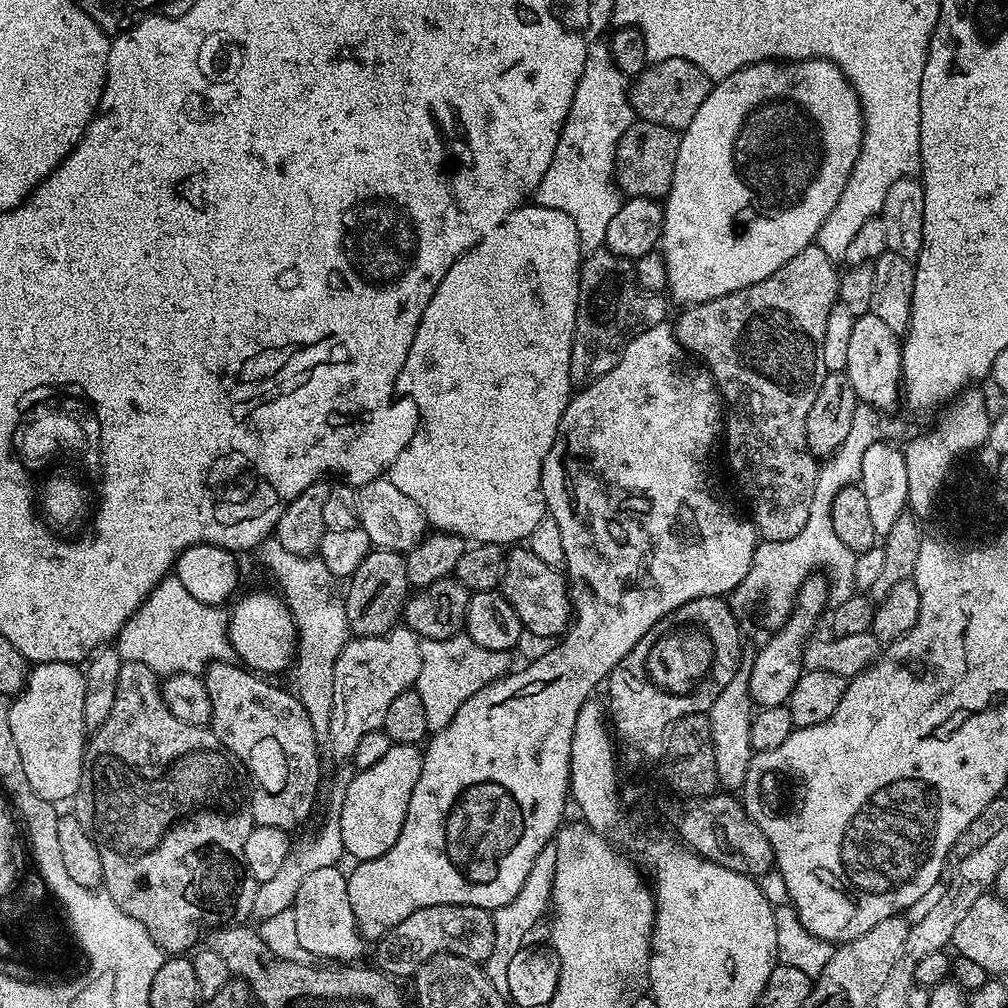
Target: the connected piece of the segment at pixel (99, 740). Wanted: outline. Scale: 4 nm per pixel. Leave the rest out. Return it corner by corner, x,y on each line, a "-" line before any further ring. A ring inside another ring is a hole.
142,662
124,663
118,674
118,694
114,694
114,706
110,710
110,718
102,722
97,732
91,733
84,750
84,773
80,788
74,797
74,805
76,804
74,814
78,822
82,822
84,829
92,835
92,841
98,846
98,854
102,854
103,891
108,892
110,898
114,898
116,905
126,914
130,914
130,918
146,926
150,938
154,938
154,942
164,953
184,954
189,951
187,948
197,947
196,939
200,935
201,937
205,935
204,928
215,930
221,926
231,926
237,921
247,921
247,916
249,918
253,915
258,881
252,877
246,866
244,847
254,821
250,796
245,791
246,780
245,777
244,780
240,777
242,768
232,751
222,746
222,742
218,742
211,727
178,722
178,718
170,714
162,698
161,687
158,673
150,670
150,666
142,666

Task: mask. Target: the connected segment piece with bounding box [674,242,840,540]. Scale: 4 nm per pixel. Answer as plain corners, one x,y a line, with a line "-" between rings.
810,243
804,247
798,254
794,254
794,258
790,258
790,262
786,262
786,266
782,266
778,270
774,270
774,274
770,274
770,278
762,278
762,282
754,282
754,286
746,286
742,290
738,290
734,294
726,294
722,298
714,298
710,302
702,302
701,304
693,304
685,307
684,312
677,320
674,320
674,331
678,342
684,347
685,352
691,354
707,371
712,373
712,378
719,388
723,403
726,405
726,436
728,432
728,464
732,467
732,472
741,480
740,488
744,491
744,496
748,499
748,504
752,507
750,519
756,525
757,533
765,540
785,540
786,538
794,538
794,534
798,534
798,530
802,530
802,526
806,526
806,518
810,518
810,502
814,502
814,486
816,485
816,474
818,471
817,457
812,455
812,451
808,449
808,439
806,438
806,418
810,414
810,406
814,406
814,398
818,398
818,390
822,386
825,378
824,363
822,362
822,338
826,332
826,318
830,314
830,310
836,303
840,294
840,276
836,272
837,265
826,254
826,250
822,250
817,244

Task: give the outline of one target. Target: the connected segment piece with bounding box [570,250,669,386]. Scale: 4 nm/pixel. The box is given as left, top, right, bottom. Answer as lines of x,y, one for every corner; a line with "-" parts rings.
607,250
587,253
580,265
580,289
576,307
576,337
570,350
573,385
592,384
614,370
631,336
665,323
669,301
663,295
644,292
634,279
633,261

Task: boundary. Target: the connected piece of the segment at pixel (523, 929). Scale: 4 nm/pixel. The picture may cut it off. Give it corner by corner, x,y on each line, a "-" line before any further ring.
549,842
546,846
538,848
538,858
534,858
534,862
530,864
530,874
526,874
526,882
522,882
518,894
514,894
514,898
510,898
506,906
492,912
492,948
488,952
487,960
483,961
482,967
490,983
502,994
508,991
506,973
510,971
510,962
514,959
514,954
518,954
518,950
525,947
524,935
543,916
545,919
549,911
552,903
552,883
557,866
558,846
555,842

